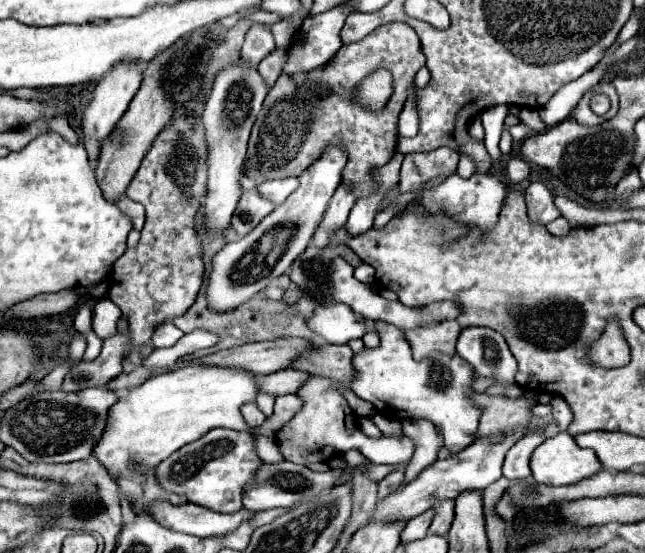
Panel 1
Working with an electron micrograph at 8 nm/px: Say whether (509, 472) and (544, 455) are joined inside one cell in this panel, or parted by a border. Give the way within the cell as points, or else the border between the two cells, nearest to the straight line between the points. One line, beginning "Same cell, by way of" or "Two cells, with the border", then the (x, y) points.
Two cells, with the border (532, 480), (532, 470), (530, 467), (532, 453), (550, 435)

